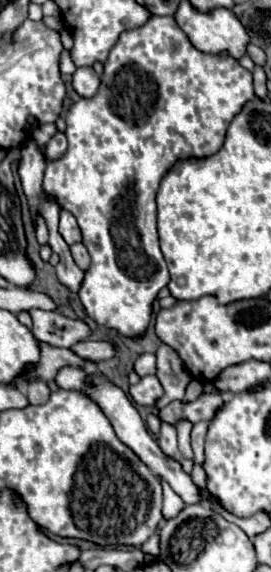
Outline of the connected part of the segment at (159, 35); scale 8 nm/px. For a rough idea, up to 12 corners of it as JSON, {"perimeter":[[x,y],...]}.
{"perimeter":[[173,16],[119,36],[43,192],[87,314],[143,338],[169,284],[155,194],[253,76]]}

